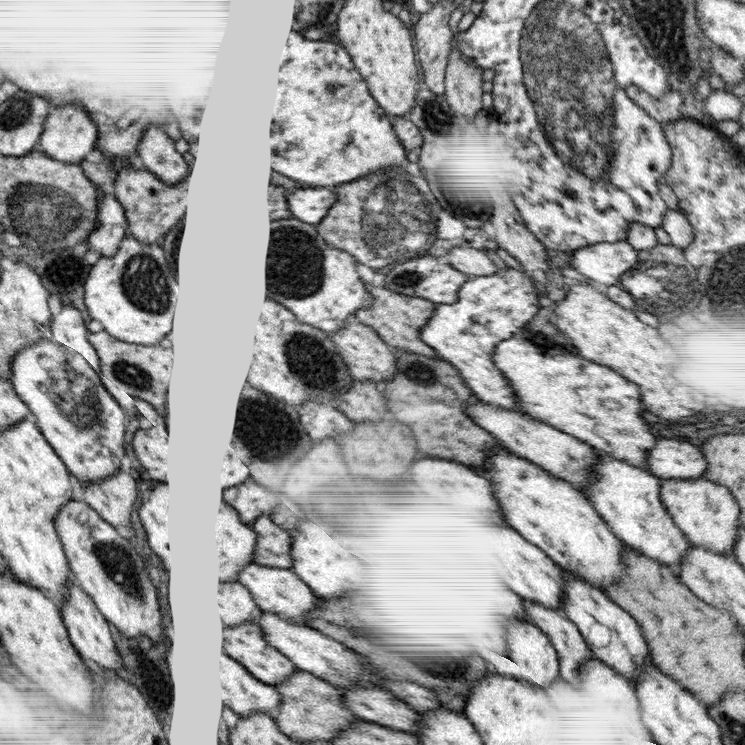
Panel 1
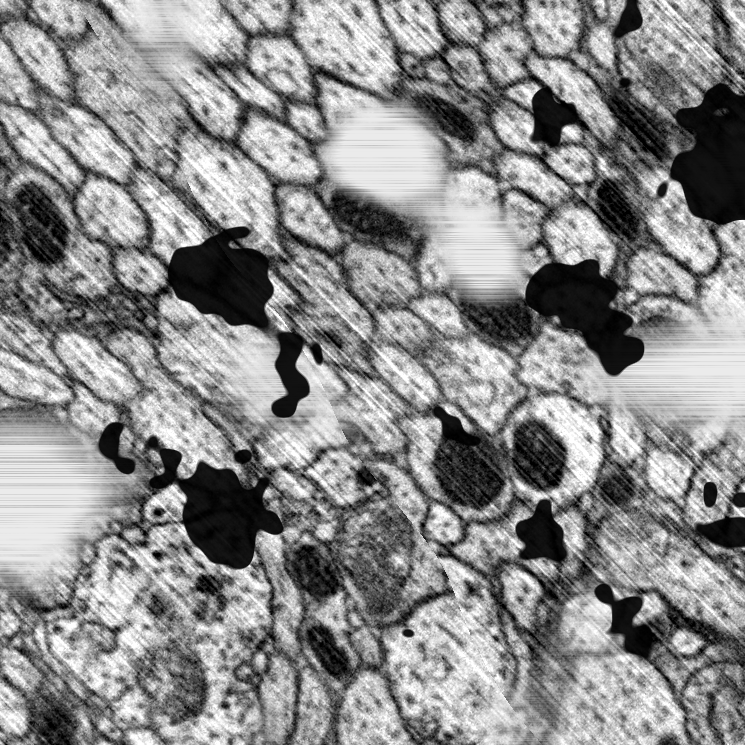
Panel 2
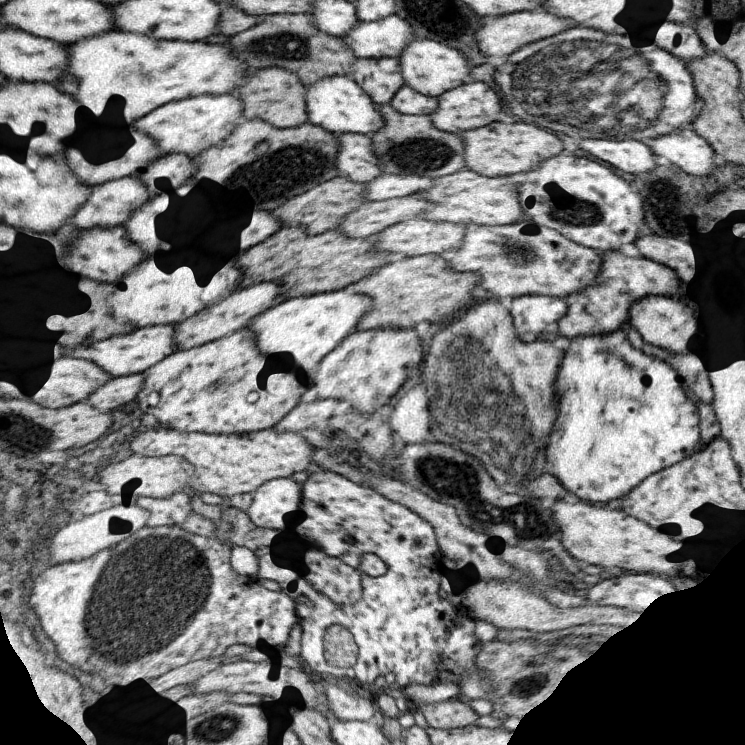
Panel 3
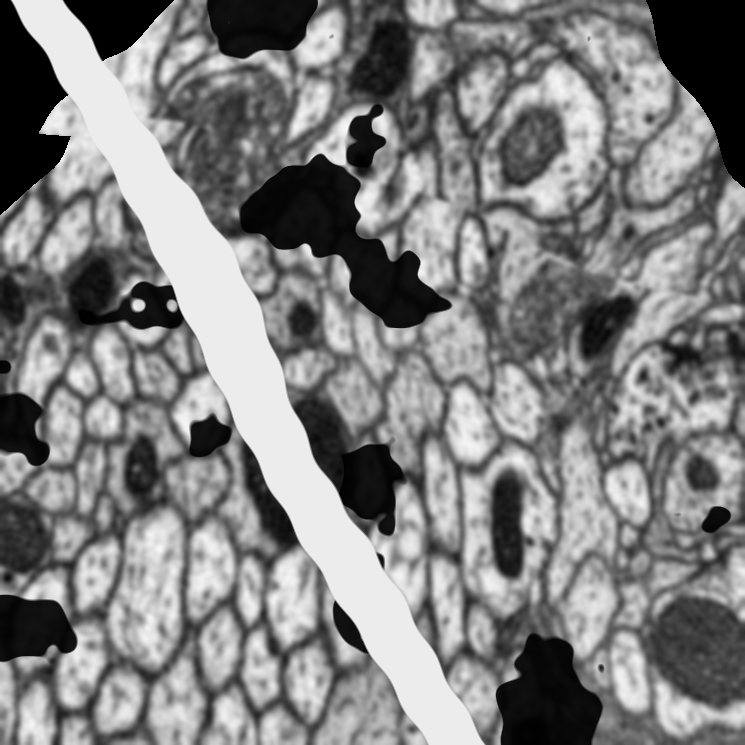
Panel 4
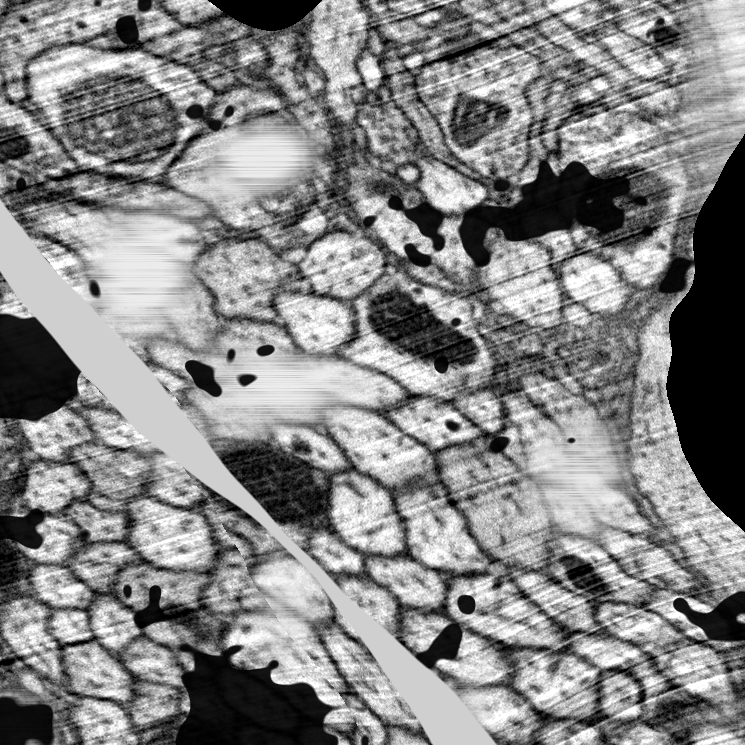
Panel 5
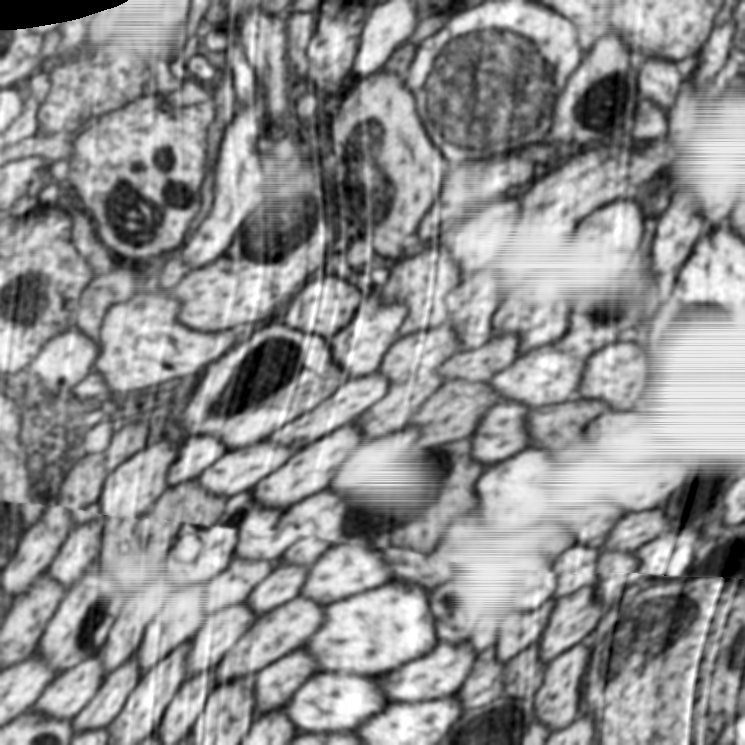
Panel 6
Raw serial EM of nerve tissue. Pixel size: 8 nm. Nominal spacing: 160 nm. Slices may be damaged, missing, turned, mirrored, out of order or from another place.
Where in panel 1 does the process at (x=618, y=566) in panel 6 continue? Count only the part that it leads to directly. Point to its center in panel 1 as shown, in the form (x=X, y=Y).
(x=230, y=602)

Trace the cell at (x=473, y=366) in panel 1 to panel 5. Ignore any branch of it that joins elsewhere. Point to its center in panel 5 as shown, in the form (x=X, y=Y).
(x=323, y=327)

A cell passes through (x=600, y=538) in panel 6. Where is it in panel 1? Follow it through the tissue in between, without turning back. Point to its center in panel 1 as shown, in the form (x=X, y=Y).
(x=272, y=549)

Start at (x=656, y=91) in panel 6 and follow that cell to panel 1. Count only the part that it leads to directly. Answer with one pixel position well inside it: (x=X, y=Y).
(x=17, y=124)

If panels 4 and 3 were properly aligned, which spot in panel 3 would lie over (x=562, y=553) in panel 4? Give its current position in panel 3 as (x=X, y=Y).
(x=216, y=445)

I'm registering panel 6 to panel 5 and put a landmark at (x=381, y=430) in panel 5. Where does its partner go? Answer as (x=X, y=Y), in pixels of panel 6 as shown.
(x=268, y=481)

